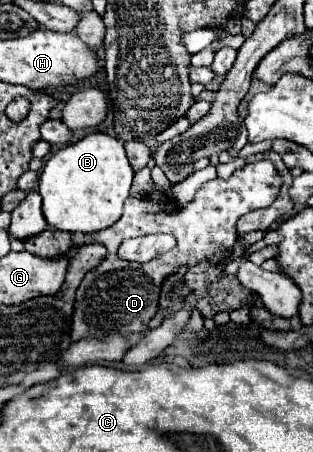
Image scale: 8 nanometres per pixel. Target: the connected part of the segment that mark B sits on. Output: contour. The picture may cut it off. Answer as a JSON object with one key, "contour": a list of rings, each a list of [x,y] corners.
{"contour":[[[89,133],[47,157],[39,177],[43,215],[51,227],[69,233],[95,233],[107,229],[121,217],[131,181],[133,167],[127,161],[123,143],[107,133]]]}

